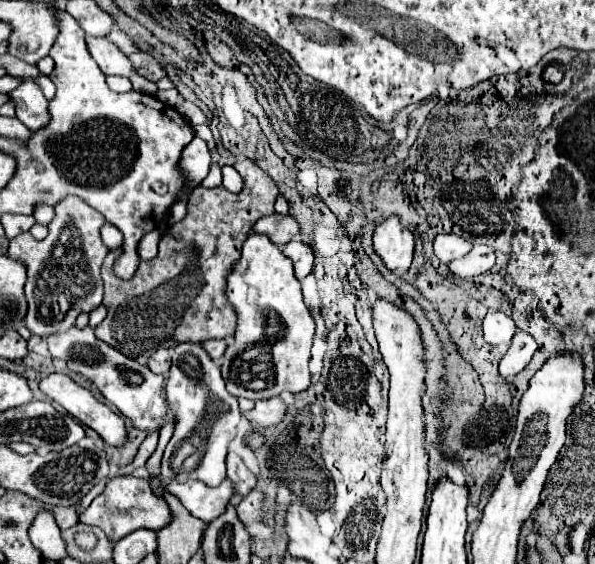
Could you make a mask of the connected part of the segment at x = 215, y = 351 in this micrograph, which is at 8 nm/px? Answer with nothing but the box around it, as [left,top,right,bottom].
[204,340,226,364]

